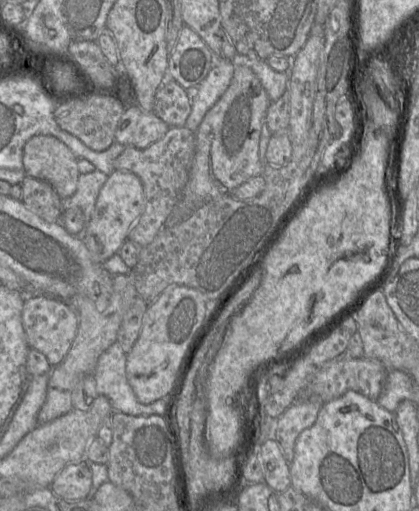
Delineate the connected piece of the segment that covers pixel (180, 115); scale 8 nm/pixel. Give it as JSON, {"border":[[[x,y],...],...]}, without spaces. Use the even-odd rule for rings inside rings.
{"border":[[[167,78],[155,94],[154,113],[170,128],[184,127],[192,108],[192,93]]]}

